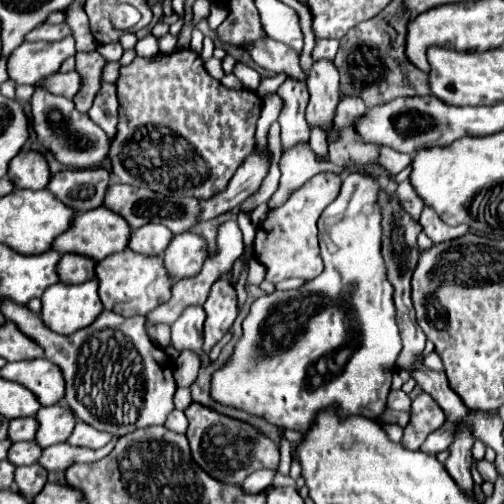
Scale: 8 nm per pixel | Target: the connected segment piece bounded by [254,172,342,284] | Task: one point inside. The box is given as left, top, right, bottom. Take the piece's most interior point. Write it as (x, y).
(286, 242)

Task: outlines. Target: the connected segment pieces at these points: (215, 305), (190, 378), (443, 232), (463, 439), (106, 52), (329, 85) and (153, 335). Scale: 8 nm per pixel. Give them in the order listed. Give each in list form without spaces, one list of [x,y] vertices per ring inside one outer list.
[[[218,278],[202,308],[206,312],[204,350],[210,352],[212,346],[232,328],[238,316],[238,298],[232,282],[228,278]]]
[[[182,352],[174,362],[174,378],[178,386],[192,386],[200,370],[200,358],[192,352]]]
[[[424,206],[422,214],[420,214],[420,224],[434,244],[460,238],[468,232],[468,226],[464,226],[464,224],[458,224],[458,226],[444,224],[444,220],[440,220],[440,216],[436,216],[436,212],[432,212],[432,208],[428,208],[428,206]]]
[[[466,428],[460,432],[456,442],[450,446],[450,458],[446,460],[444,466],[446,466],[448,474],[452,474],[456,484],[460,484],[460,488],[464,488],[464,492],[472,494],[474,482],[472,482],[472,474],[470,474],[470,466],[472,466],[470,448],[472,448],[474,440],[468,434],[470,432]]]
[[[112,42],[112,44],[100,44],[98,48],[96,48],[106,60],[120,60],[122,58],[122,46],[120,46],[120,42]]]
[[[318,60],[308,74],[310,104],[306,108],[306,120],[310,128],[320,128],[330,132],[332,116],[336,114],[336,104],[340,102],[338,70],[330,60]]]
[[[158,324],[158,326],[148,328],[148,336],[150,336],[150,340],[152,340],[152,342],[156,340],[156,342],[158,342],[156,346],[162,348],[162,350],[170,344],[170,335],[170,326],[166,326],[166,324]]]

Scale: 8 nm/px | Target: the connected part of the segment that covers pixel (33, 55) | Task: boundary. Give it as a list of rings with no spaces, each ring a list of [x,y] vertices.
[[[66,36],[64,40],[54,42],[54,44],[50,44],[50,42],[24,42],[8,58],[8,76],[16,84],[36,84],[38,80],[42,80],[42,78],[58,72],[60,64],[68,56],[74,56],[74,38],[72,36]]]

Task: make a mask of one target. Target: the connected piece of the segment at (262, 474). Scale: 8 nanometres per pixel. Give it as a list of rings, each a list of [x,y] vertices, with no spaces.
[[[260,468],[260,472],[252,472],[252,476],[248,476],[242,486],[244,486],[244,490],[250,492],[250,494],[260,492],[260,490],[264,490],[264,488],[270,486],[270,480],[268,480],[268,478],[274,478],[274,474],[276,474],[276,472],[268,472],[268,468],[264,468],[264,470]]]

